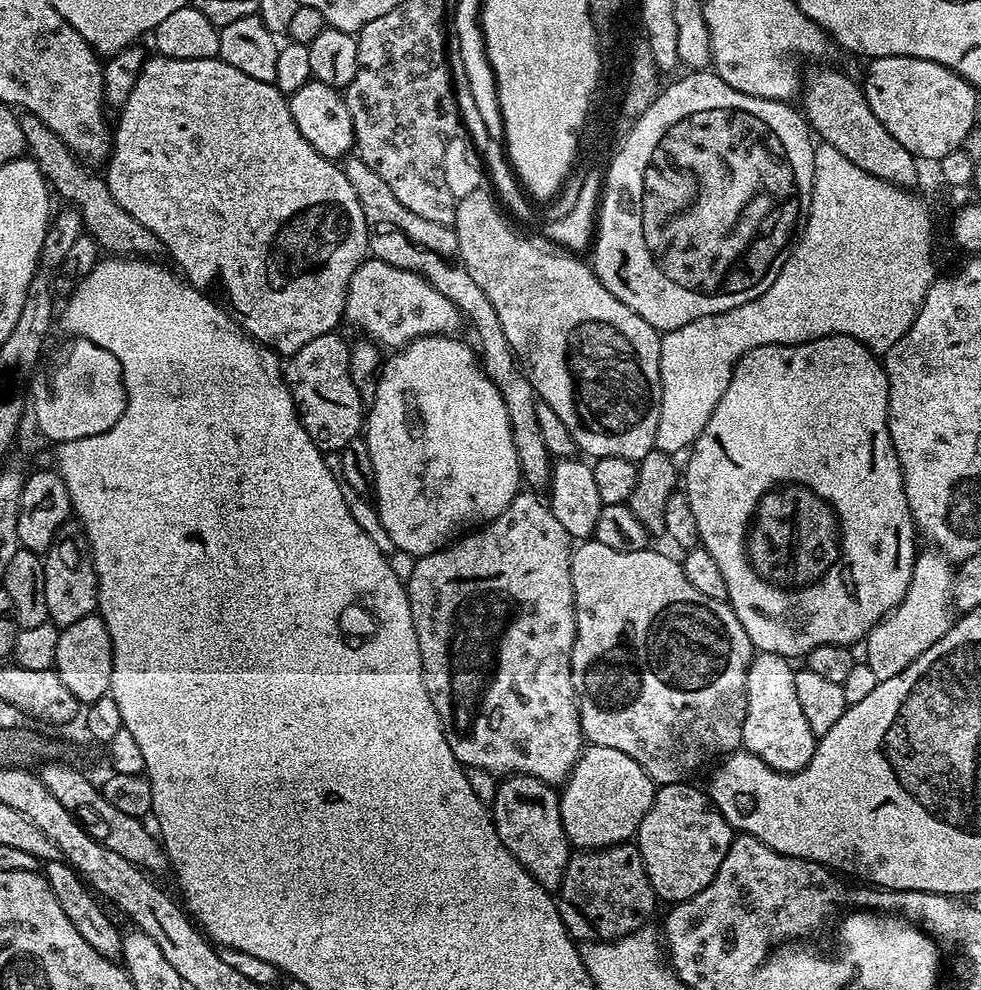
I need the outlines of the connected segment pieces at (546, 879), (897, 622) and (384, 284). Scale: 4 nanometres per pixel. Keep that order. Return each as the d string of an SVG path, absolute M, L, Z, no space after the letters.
M506 776L497 783L496 799L490 805L492 821L496 823L498 830L498 838L502 838L502 846L506 846L506 850L510 850L510 854L514 854L514 858L518 858L518 862L522 862L522 866L530 873L536 881L539 882L547 892L555 893L560 887L560 883L564 881L566 874L566 866L568 865L568 857L570 855L570 845L568 843L568 835L560 821L560 792L553 785L542 782L533 776Z
M935 550L921 551L912 567L910 586L898 607L871 628L863 641L863 659L874 670L880 681L902 674L914 658L921 656L942 634L951 630L954 623L952 581L954 568L948 557Z
M375 258L365 259L350 278L344 320L361 328L363 335L381 349L399 350L423 336L452 336L462 324L462 313L417 272L390 266Z

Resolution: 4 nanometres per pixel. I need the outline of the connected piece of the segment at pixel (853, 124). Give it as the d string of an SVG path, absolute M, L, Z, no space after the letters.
M820 68L817 72L806 76L802 84L803 96L802 115L808 121L809 129L823 143L834 146L834 150L838 150L838 154L846 154L846 158L850 158L850 162L854 162L854 166L862 166L862 170L866 170L886 182L896 184L899 188L911 189L913 187L912 183L916 180L917 157L912 156L910 150L906 150L906 146L902 146L902 142L898 142L898 138L894 138L894 134L890 134L890 130L886 130L886 126L882 126L882 122L878 122L874 110L870 110L870 102L866 102L863 87L857 81L855 84L846 73L838 72L834 68Z

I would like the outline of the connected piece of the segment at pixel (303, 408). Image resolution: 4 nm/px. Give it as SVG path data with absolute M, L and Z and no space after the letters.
M327 332L287 357L282 368L282 379L288 384L288 395L296 406L304 434L324 454L341 452L351 440L361 435L366 424L366 405L361 402L350 374L349 351L349 341L344 341L336 332Z

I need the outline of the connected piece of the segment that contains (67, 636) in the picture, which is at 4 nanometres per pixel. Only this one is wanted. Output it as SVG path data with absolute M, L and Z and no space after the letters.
M93 614L78 618L78 622L60 629L54 671L70 689L70 694L80 700L81 705L93 704L98 702L98 698L111 693L113 670L112 629L106 626L103 615Z

